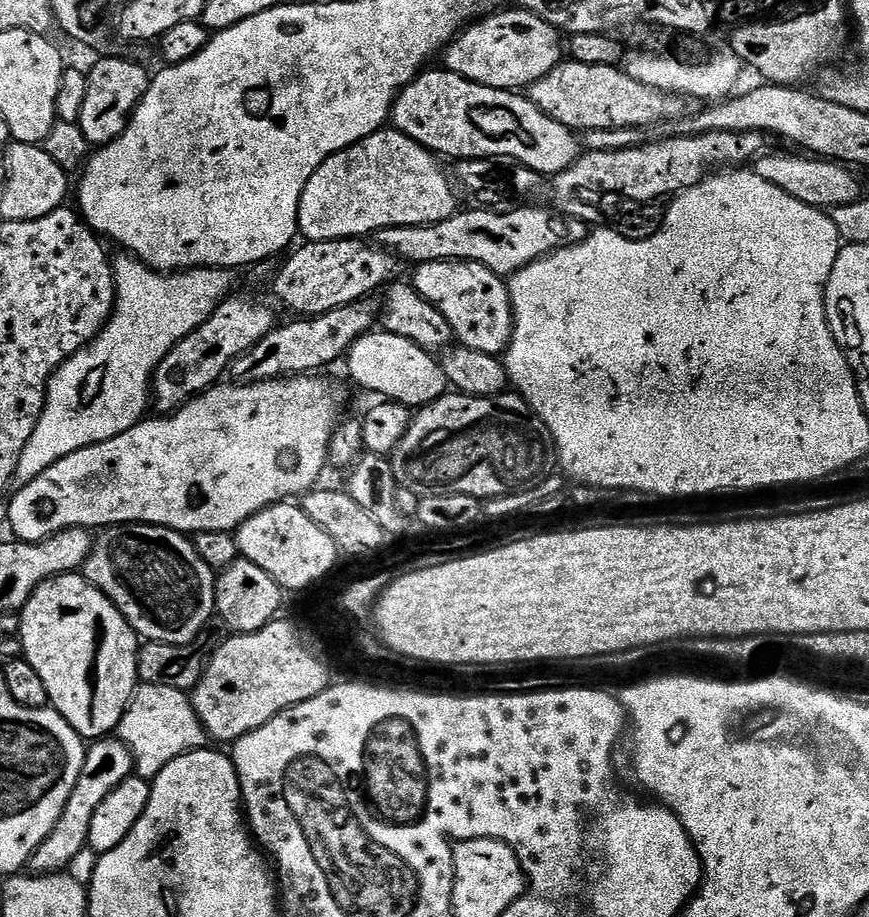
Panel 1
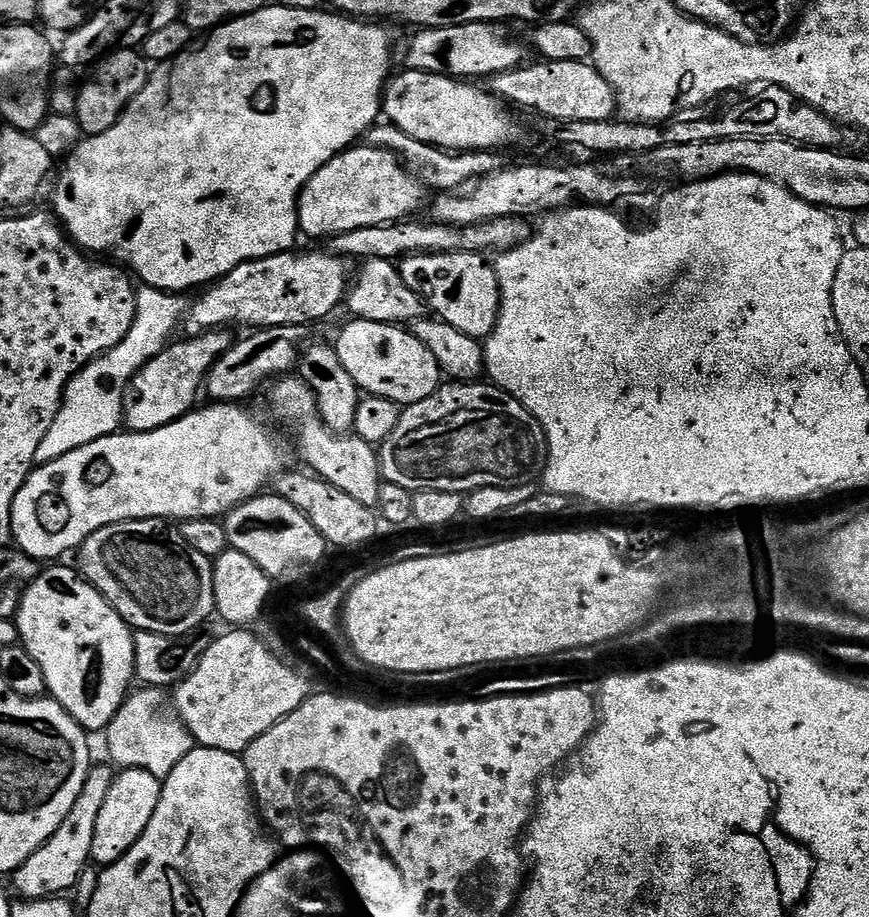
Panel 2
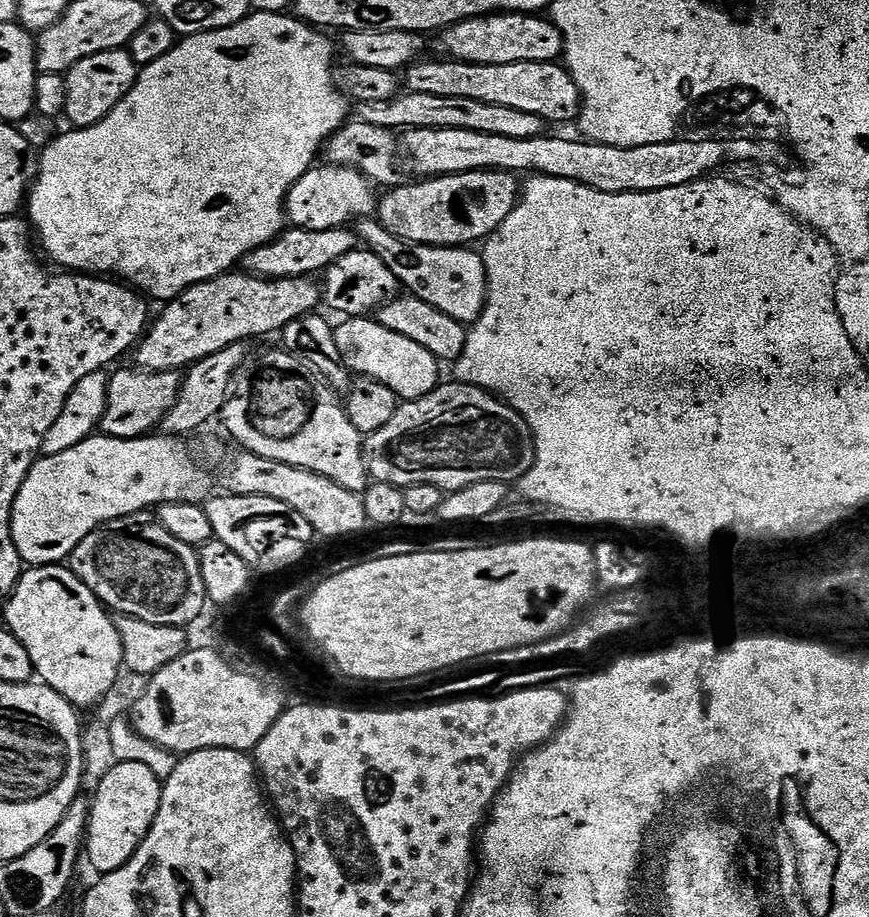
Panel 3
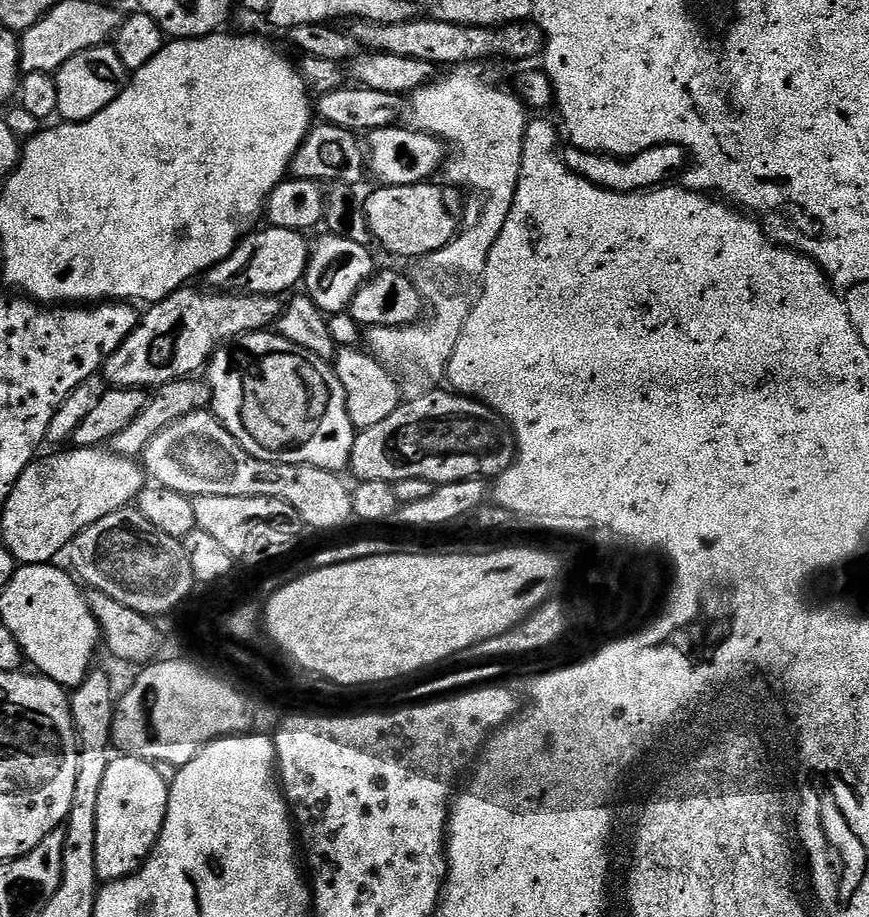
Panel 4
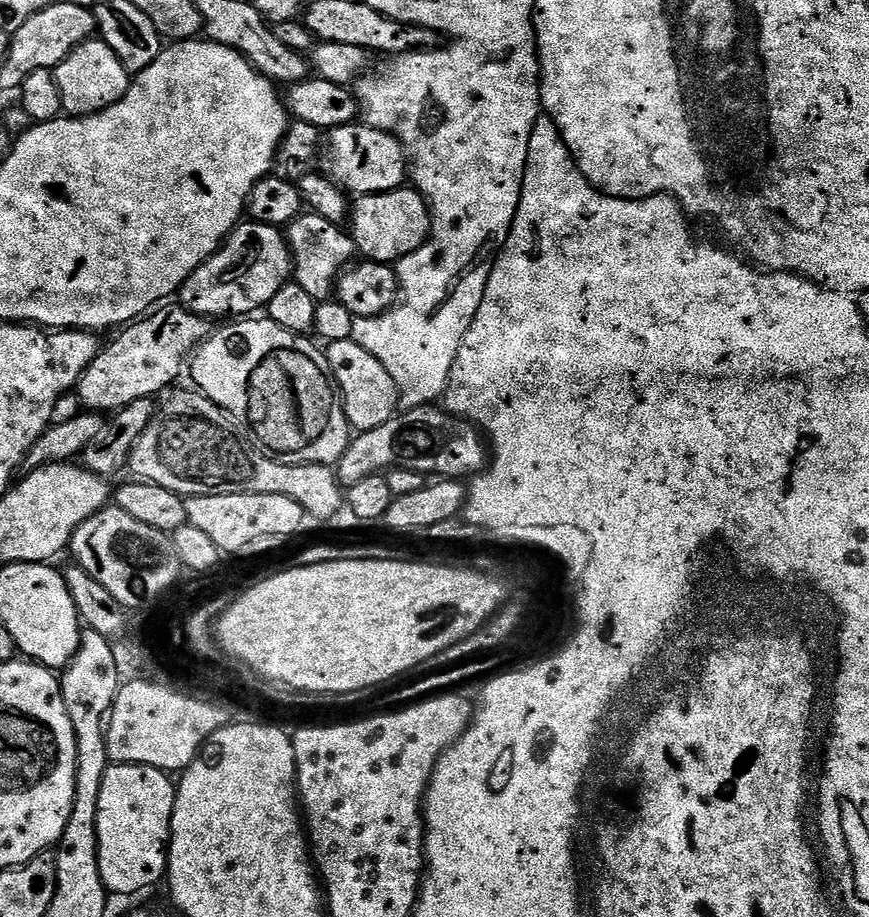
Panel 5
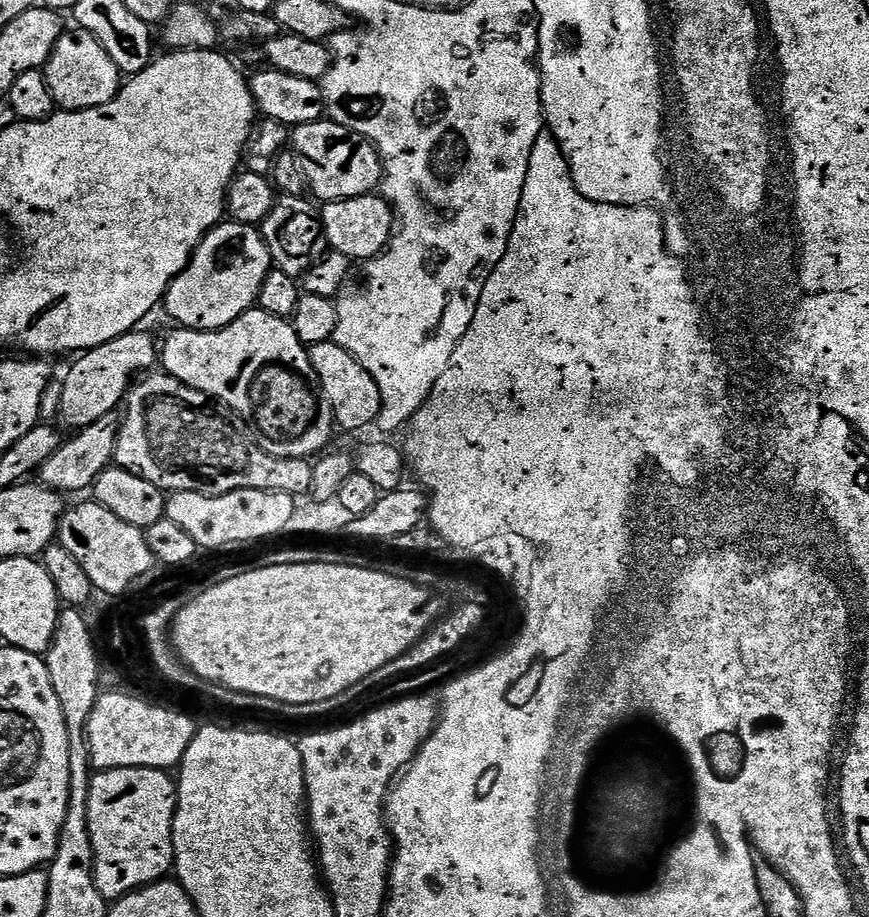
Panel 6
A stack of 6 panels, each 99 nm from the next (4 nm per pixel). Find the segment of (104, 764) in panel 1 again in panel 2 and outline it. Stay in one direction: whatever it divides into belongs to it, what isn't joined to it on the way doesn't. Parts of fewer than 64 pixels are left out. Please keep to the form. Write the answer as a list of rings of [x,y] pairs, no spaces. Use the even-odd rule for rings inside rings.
[[[97,763],[89,768],[88,777],[82,786],[82,794],[78,794],[78,802],[70,806],[70,814],[54,830],[54,834],[16,872],[11,873],[11,887],[16,887],[15,895],[25,900],[45,900],[48,896],[60,896],[67,888],[76,884],[76,879],[84,872],[84,867],[92,860],[92,847],[94,846],[94,822],[96,811],[106,802],[106,794],[112,785],[113,769],[107,763]]]

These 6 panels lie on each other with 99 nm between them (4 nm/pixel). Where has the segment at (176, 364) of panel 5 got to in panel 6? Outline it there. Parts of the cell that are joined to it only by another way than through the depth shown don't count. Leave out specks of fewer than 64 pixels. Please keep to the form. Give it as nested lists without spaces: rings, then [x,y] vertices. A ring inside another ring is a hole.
[[[133,330],[97,348],[77,355],[72,369],[62,376],[62,402],[59,423],[68,430],[79,430],[98,422],[106,414],[116,412],[127,397],[137,374],[147,373],[158,364],[158,340],[144,330]]]

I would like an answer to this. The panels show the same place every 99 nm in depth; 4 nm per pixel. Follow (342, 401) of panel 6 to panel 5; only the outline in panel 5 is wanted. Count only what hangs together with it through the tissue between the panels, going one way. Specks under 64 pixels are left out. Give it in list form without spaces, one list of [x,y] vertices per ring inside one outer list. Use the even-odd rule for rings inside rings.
[[[356,340],[331,341],[326,348],[326,368],[344,401],[349,425],[357,433],[378,430],[378,426],[390,422],[397,415],[401,407],[400,391],[396,389],[394,378],[390,378],[390,370],[386,370],[370,350],[358,346]]]

